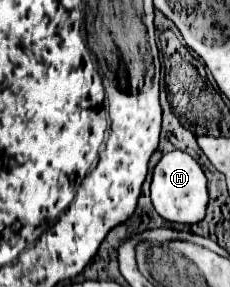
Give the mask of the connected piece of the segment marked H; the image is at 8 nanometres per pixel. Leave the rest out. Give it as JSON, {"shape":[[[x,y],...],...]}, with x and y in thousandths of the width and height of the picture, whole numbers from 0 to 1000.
{"shape":[[[752,523],[700,551],[700,564],[674,578],[665,634],[657,634],[657,697],[700,760],[726,774],[770,780],[857,780],[891,760],[909,669],[900,669],[900,620],[883,585],[857,571],[857,557],[787,523]]]}

